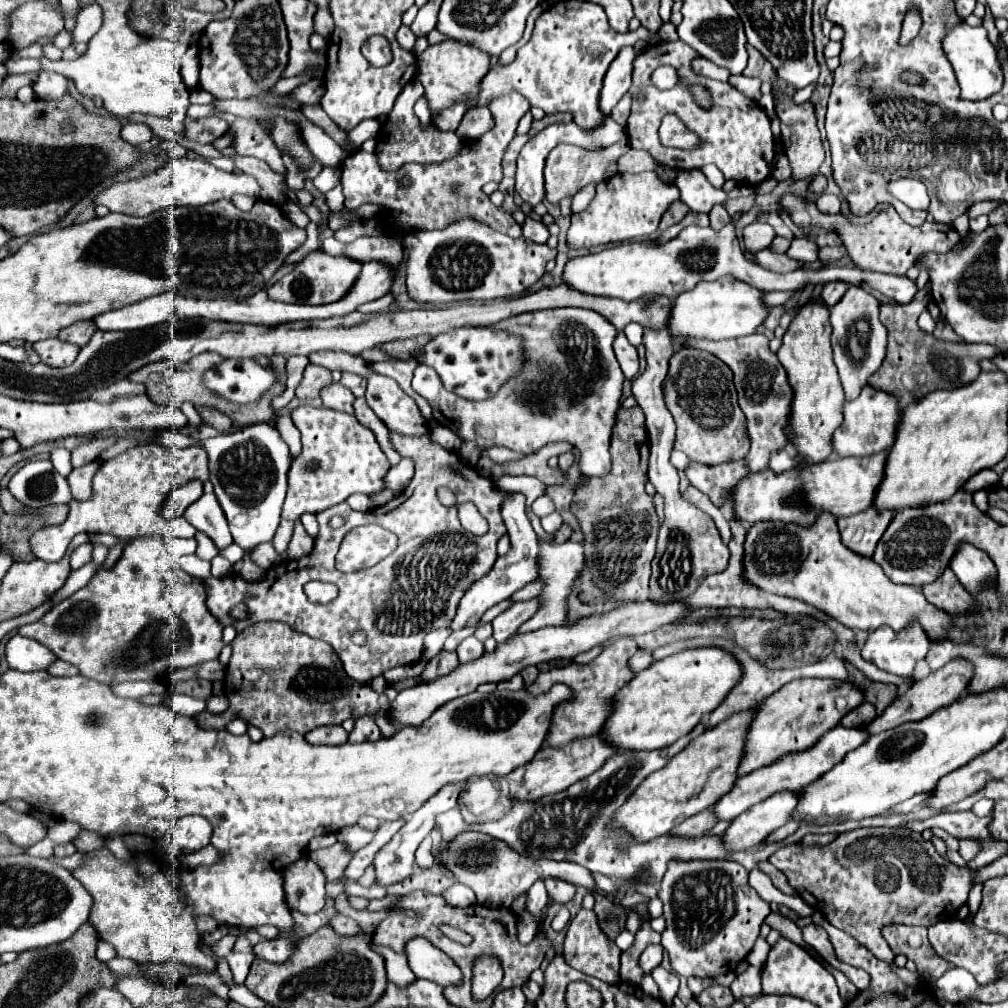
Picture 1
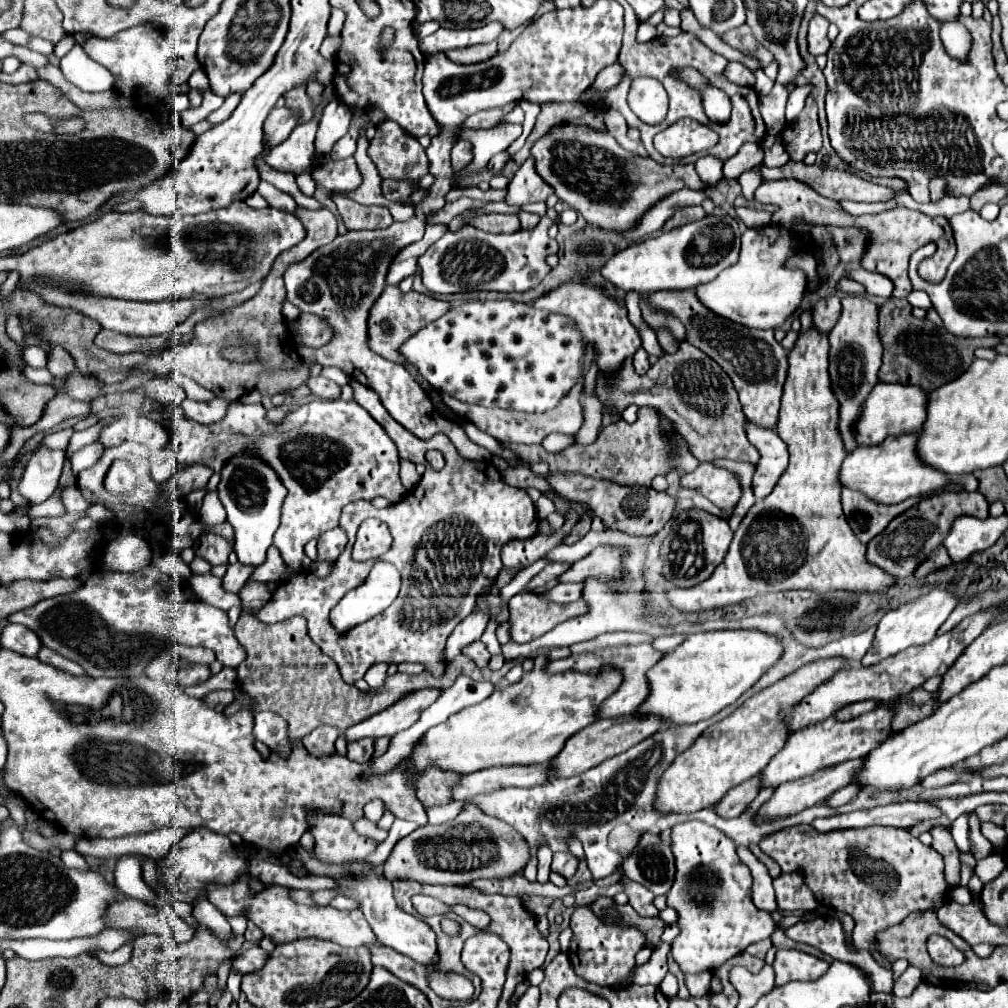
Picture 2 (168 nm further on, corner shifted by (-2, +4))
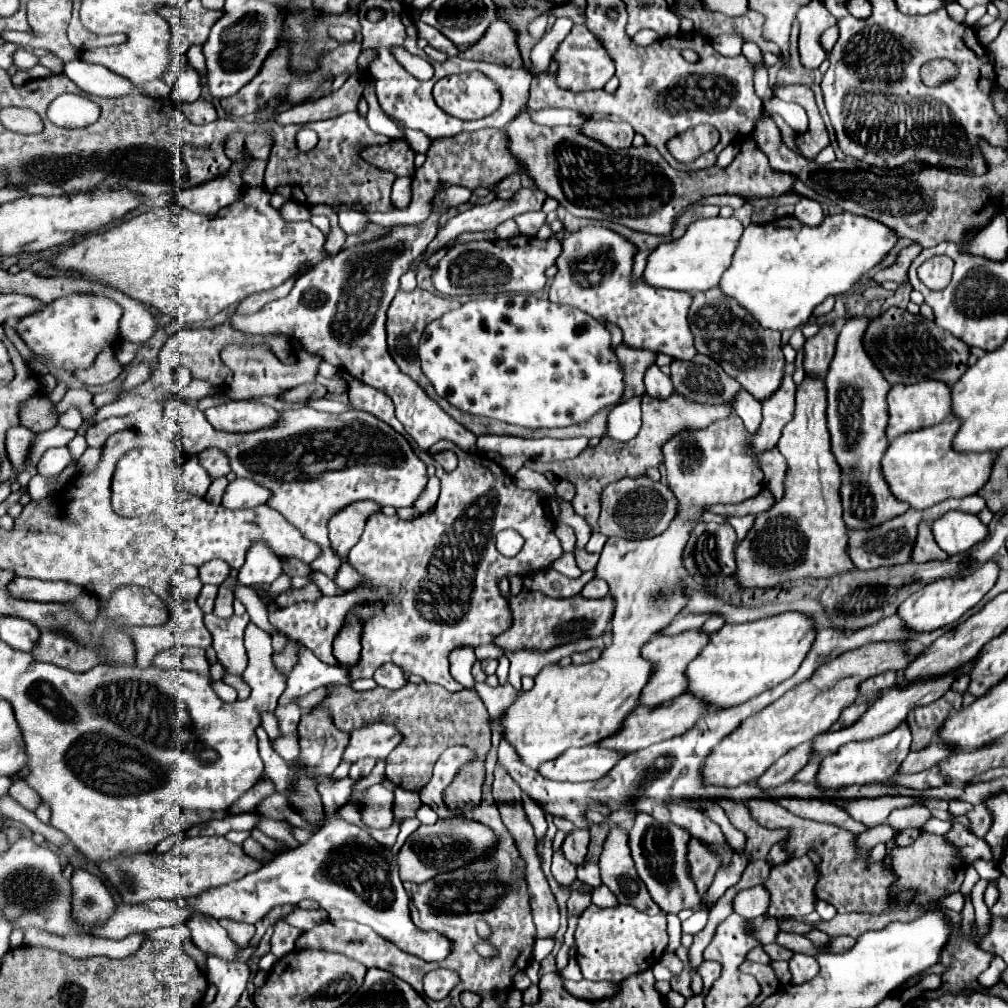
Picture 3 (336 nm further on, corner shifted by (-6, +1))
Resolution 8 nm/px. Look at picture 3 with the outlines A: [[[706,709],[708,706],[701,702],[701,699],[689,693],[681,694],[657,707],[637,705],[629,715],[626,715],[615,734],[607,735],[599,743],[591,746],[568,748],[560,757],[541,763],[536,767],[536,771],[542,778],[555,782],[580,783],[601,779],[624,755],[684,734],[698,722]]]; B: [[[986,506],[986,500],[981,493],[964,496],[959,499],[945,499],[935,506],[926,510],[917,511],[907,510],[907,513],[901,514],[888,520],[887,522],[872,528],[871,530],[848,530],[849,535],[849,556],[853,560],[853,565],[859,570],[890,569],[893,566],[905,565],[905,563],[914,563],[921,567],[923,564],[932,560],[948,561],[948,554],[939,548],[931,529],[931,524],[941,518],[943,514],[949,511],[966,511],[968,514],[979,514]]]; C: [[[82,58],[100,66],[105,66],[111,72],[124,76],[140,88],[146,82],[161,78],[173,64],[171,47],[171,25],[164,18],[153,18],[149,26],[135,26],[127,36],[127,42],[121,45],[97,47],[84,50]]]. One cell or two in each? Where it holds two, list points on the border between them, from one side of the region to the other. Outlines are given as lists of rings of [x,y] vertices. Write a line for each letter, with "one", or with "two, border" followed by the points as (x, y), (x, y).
A: two, border (594, 745), (613, 749), (624, 754)
B: two, border (930, 524), (923, 520), (918, 525), (912, 547), (912, 562)
C: one

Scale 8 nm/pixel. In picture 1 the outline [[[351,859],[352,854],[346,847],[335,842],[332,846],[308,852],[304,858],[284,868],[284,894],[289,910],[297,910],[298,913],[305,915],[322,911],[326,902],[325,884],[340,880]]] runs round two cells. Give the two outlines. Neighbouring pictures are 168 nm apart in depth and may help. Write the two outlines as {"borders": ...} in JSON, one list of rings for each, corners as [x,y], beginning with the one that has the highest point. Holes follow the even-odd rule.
{"borders":[[[[339,842],[326,848],[308,852],[307,856],[319,866],[323,876],[325,876],[326,883],[340,880],[352,859],[352,854]]],[[[300,858],[284,868],[284,894],[289,910],[305,915],[316,914],[325,905],[325,876],[319,866],[308,858]]]]}

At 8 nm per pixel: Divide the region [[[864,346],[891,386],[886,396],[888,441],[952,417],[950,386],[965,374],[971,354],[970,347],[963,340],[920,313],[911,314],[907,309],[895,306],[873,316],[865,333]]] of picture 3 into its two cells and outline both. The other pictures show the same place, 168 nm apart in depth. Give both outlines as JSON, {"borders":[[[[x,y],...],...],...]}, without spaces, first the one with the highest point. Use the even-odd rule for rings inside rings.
{"borders":[[[[901,306],[890,307],[880,315],[873,316],[865,333],[864,346],[890,386],[914,384],[929,379],[953,386],[965,374],[971,354],[970,347],[963,340],[920,313],[911,314]]],[[[938,380],[919,381],[914,384],[894,384],[886,396],[888,404],[888,421],[886,422],[886,438],[888,441],[905,434],[935,426],[952,417],[950,409],[950,386]]]]}

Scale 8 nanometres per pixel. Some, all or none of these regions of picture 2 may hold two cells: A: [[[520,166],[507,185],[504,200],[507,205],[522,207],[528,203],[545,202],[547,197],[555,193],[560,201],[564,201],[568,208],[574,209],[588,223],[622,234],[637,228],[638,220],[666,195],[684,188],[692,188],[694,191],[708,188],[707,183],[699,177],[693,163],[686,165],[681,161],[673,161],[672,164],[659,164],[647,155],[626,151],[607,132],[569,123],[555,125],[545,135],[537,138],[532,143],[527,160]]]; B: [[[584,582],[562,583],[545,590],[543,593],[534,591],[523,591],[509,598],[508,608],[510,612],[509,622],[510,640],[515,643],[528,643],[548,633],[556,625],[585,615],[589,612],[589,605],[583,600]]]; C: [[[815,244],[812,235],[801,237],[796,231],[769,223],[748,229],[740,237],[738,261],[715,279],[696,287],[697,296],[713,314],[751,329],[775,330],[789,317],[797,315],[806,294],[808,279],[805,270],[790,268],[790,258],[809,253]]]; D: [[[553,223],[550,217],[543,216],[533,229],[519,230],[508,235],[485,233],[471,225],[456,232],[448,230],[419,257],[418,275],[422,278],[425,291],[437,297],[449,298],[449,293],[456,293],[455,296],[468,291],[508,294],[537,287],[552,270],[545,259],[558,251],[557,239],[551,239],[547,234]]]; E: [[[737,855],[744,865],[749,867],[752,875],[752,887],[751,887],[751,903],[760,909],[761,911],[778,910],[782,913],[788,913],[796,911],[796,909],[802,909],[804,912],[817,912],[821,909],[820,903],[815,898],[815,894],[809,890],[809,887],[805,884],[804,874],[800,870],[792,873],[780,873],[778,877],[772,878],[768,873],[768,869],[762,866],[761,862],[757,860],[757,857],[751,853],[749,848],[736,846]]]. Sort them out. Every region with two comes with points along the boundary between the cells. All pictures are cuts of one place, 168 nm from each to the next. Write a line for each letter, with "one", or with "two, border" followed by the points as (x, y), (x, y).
A: two, border (529, 155), (533, 160), (536, 172), (554, 192)
B: two, border (544, 592), (549, 599), (560, 603), (572, 602), (582, 598)
C: one
D: one
E: two, border (772, 878), (771, 883), (777, 909)

